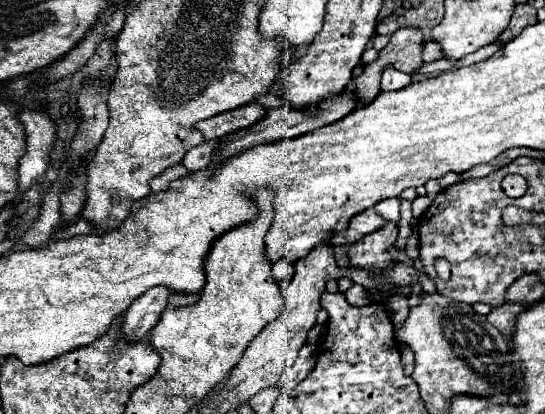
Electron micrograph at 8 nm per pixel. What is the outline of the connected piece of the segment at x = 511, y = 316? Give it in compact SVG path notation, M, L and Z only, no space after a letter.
M506 302L498 308L492 308L492 312L488 314L488 322L492 326L496 326L506 338L510 338L510 334L514 334L514 322L516 322L518 314L524 310L528 310L528 306L518 306L518 304Z

